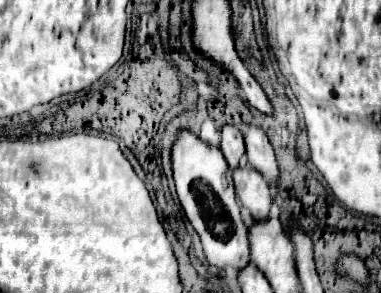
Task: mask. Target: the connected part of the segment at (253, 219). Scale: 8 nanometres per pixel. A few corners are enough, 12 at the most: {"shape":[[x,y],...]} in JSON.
{"shape":[[254,168],[234,170],[234,186],[250,224],[266,222],[272,196]]}

